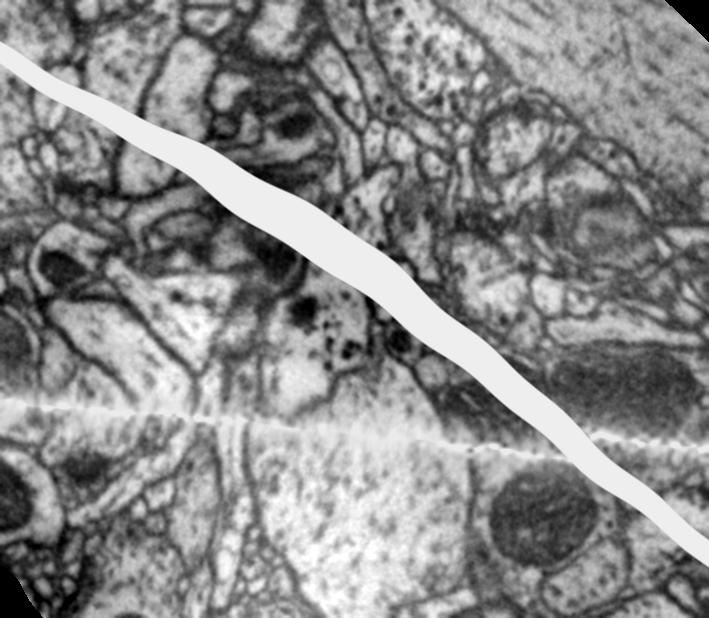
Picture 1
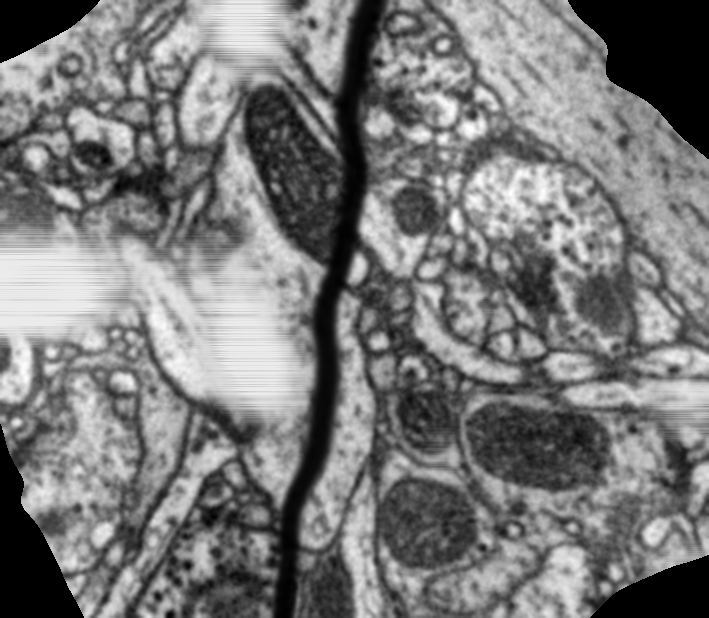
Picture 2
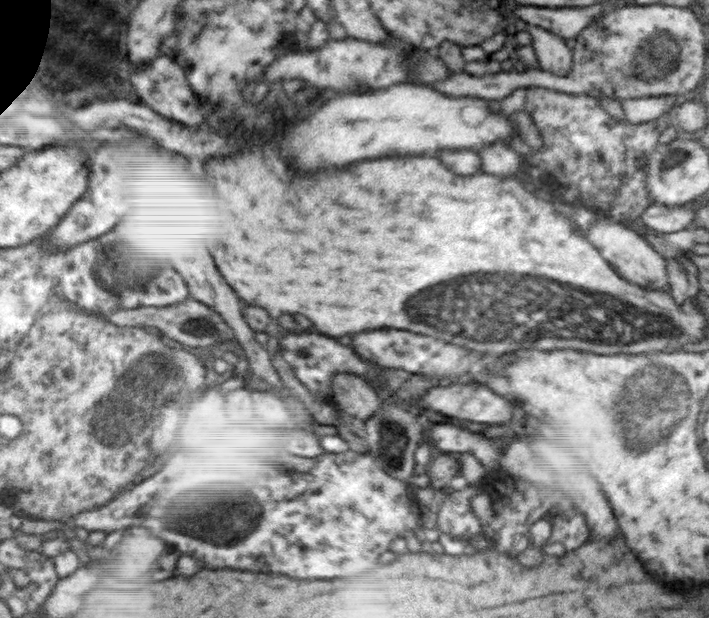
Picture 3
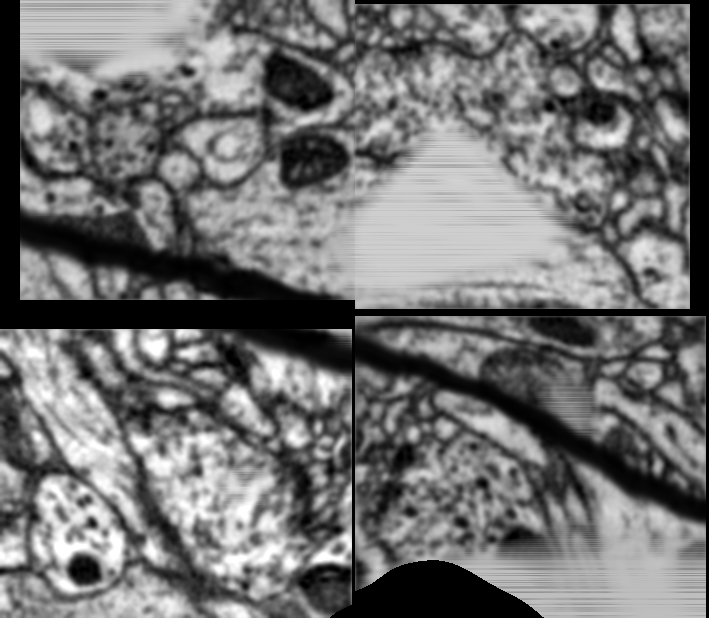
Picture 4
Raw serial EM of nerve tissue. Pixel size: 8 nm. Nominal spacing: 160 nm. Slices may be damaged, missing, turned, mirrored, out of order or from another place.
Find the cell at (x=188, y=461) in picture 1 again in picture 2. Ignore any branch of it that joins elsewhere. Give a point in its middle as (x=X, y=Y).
(x=162, y=414)

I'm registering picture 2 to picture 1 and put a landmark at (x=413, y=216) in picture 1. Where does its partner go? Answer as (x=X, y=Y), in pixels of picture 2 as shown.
(x=387, y=225)

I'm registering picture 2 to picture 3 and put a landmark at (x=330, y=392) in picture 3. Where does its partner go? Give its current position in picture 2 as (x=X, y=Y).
(x=428, y=276)

